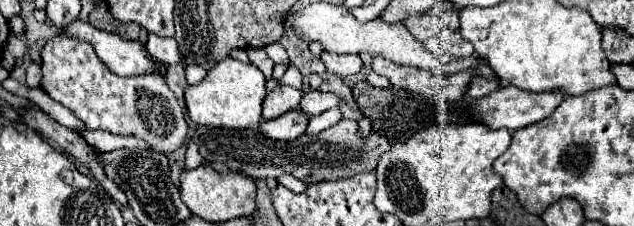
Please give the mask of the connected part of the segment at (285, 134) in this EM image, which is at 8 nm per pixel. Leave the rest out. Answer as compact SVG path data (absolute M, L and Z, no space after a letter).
M296 109L296 111L290 111L286 115L278 117L278 119L262 121L260 133L270 139L276 139L276 141L292 141L306 131L308 121L310 121L310 117L300 113L300 109Z

